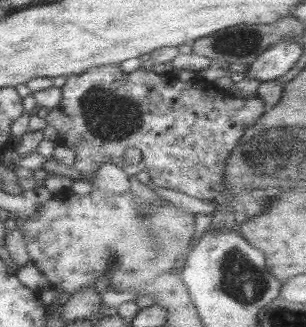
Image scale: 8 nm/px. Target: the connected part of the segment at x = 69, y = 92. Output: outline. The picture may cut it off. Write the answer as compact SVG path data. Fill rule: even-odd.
M104 65L100 68L88 69L88 71L84 71L82 74L69 76L64 86L61 87L61 93L62 100L60 101L60 105L50 110L45 120L47 125L56 129L56 133L58 133L57 141L59 144L66 145L66 147L74 151L75 163L73 167L78 170L82 176L86 177L88 174L94 174L103 164L118 165L118 167L124 169L124 172L128 176L136 176L142 171L148 172L152 178L150 184L161 187L162 189L173 189L204 201L212 201L212 199L220 197L225 192L224 170L226 170L227 159L230 157L232 150L236 147L245 129L253 123L256 123L258 119L264 115L266 109L264 101L257 96L248 96L246 98L223 96L216 93L214 87L209 85L206 81L196 79L182 82L178 79L175 72L171 74L156 75L153 71L146 71L146 69L142 68L134 71L134 73L123 73L116 65ZM130 147L140 149L142 152L142 160L140 162L136 164L127 164L127 162L124 161L124 151L130 149Z

